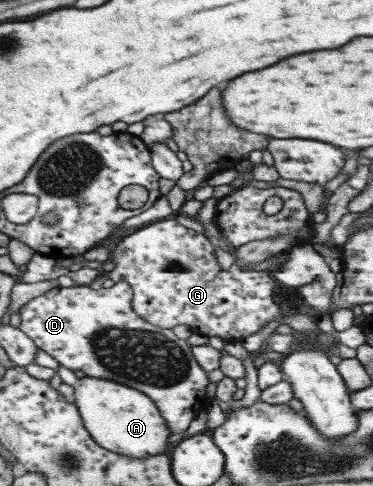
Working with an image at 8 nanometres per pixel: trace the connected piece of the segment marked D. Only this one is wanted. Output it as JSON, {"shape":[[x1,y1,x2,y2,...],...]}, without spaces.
{"shape":[[116,279,110,288,94,290,89,285,55,287,45,294,32,298,19,309,21,330,37,346,47,352,60,366,69,370,82,370,85,376,113,380,147,395,165,418,171,434,185,432,199,413,207,412,212,401,207,396,207,372,195,360,192,346,177,338,170,328,161,328,139,316,132,307,133,289,127,282]]}

